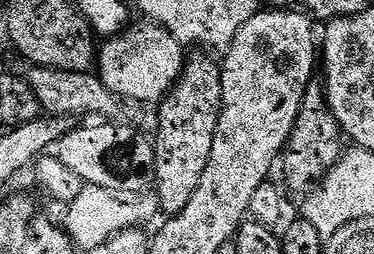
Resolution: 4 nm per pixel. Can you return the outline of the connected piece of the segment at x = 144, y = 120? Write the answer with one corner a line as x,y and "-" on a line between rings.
35,65
27,68
24,76
32,87
36,99
40,99
42,113
52,117
72,117
81,119
85,113
91,113
94,119
121,119
133,123
143,131
154,131
158,128
157,112
149,111
138,103
127,103
120,97
114,96
108,87
93,73
77,73
76,71
60,71

